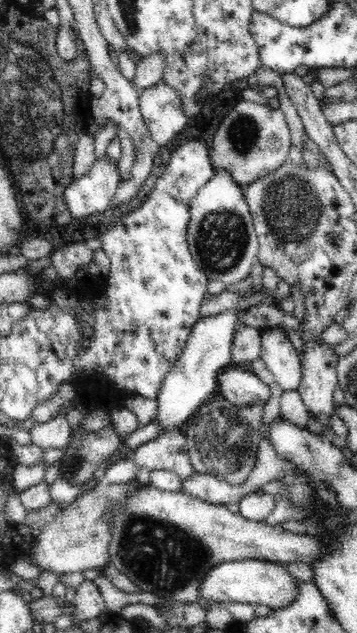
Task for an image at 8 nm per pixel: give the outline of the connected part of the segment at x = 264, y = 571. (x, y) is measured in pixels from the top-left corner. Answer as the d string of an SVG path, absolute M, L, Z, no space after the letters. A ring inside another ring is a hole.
M246 559L219 563L211 567L199 585L199 595L204 603L248 603L267 605L270 609L281 609L293 603L297 597L297 583L283 564L263 559Z

